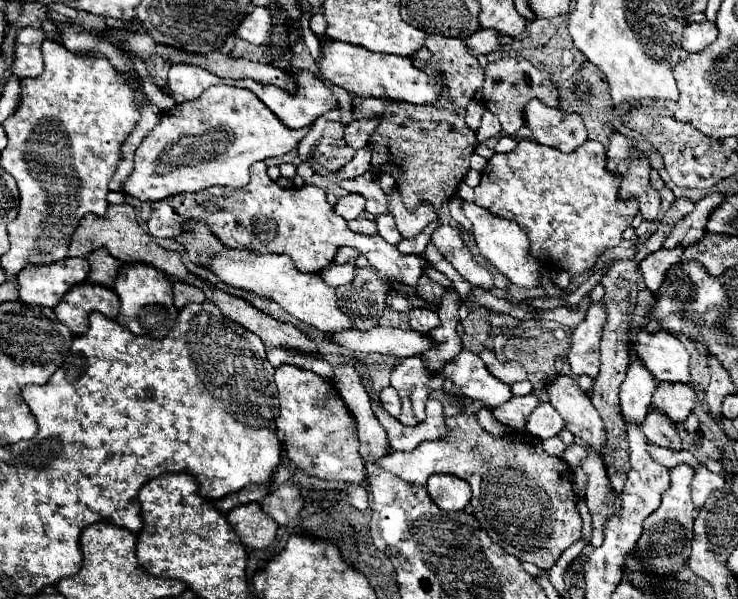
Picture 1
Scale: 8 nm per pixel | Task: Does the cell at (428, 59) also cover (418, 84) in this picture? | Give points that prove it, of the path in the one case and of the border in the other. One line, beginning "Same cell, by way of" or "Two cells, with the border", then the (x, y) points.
Two cells, with the border (396, 101), (426, 105), (434, 103), (442, 95), (445, 86), (444, 75), (429, 75), (426, 71), (423, 71), (423, 68), (415, 65), (412, 56)

